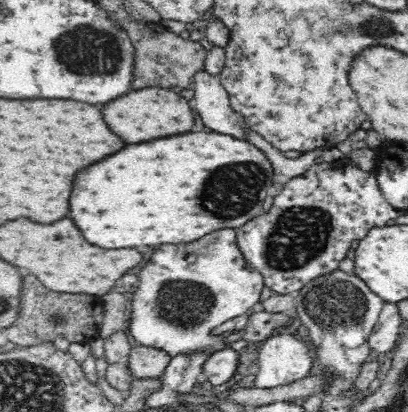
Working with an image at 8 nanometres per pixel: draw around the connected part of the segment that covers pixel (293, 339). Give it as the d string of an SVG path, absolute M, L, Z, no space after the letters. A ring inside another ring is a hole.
M287 327L285 331L279 331L266 340L263 345L259 346L257 358L258 373L255 379L255 387L259 389L271 389L277 386L289 385L308 377L309 372L313 369L315 359L311 357L311 351L307 343L298 335L298 327Z

